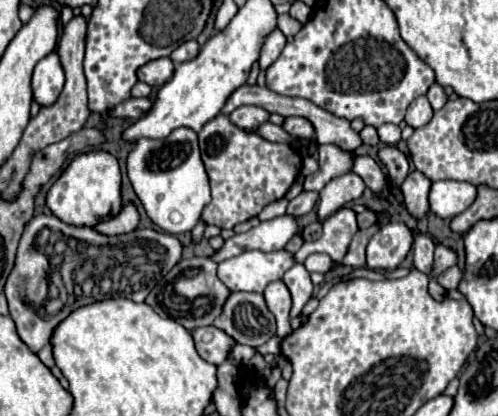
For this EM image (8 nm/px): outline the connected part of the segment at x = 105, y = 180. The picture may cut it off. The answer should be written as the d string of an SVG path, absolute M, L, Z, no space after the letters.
M106 151L78 153L50 187L46 203L58 219L78 227L92 227L92 223L98 223L108 215L116 215L122 207L118 159Z

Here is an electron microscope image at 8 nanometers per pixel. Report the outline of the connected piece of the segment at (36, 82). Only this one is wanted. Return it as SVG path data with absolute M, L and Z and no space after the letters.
M52 51L46 59L38 61L34 69L34 75L32 75L34 101L40 107L48 107L56 103L62 87L64 87L64 71L60 67L58 55Z

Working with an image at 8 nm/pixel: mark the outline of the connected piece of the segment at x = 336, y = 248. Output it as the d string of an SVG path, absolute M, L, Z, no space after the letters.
M342 207L338 213L324 221L324 233L320 239L304 241L304 245L294 255L294 261L304 263L310 253L328 253L334 261L342 261L356 231L356 213Z

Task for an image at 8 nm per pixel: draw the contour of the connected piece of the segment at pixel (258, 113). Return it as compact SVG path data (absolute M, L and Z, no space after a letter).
M244 105L230 113L230 121L244 131L256 131L262 123L268 121L268 117L270 117L268 111L254 105Z

